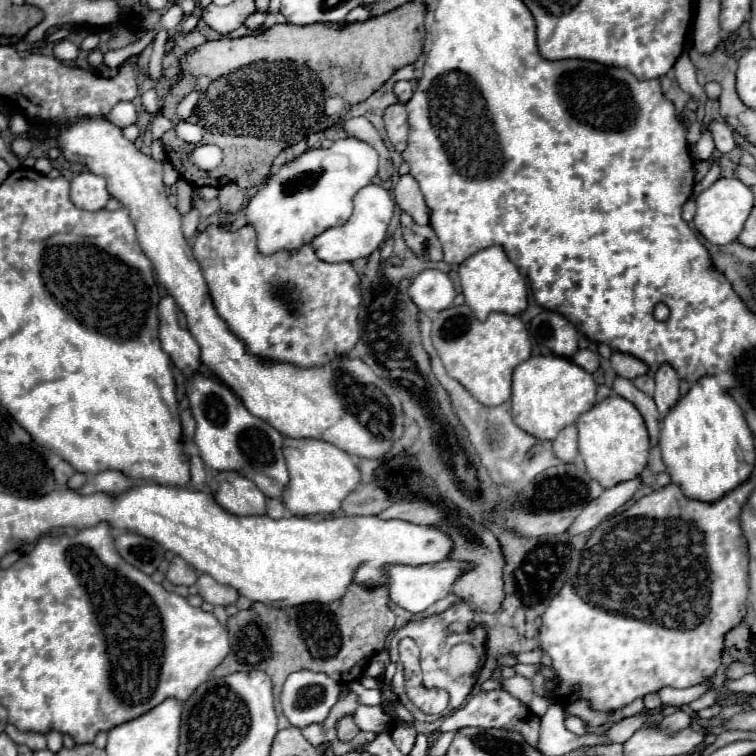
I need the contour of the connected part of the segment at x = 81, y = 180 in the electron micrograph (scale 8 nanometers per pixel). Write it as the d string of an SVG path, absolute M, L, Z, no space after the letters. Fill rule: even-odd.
M83 171L73 177L71 181L71 201L85 211L99 211L105 207L109 199L105 179L91 173Z

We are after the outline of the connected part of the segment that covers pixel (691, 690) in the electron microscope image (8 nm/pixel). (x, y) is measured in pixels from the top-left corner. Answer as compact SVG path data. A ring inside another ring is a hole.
M703 683L703 685L693 685L693 687L687 687L687 689L675 689L675 687L663 687L659 691L659 697L661 697L661 703L663 707L679 707L679 705L687 705L691 701L695 701L697 697L701 697L705 691L709 689L709 683Z

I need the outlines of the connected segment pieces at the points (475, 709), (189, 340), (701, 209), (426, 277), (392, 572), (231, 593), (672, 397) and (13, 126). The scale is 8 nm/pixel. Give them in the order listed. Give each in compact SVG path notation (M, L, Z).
M501 689L479 691L463 707L459 707L453 715L445 717L445 721L441 725L443 731L455 731L461 727L499 727L499 729L507 729L507 731L519 731L531 747L537 749L537 745L539 745L539 717L535 717L521 701L515 701L509 693L503 693Z
M171 295L163 297L157 305L159 315L159 341L171 361L189 377L199 369L199 345L189 331L177 323L177 305Z
M731 177L731 179L717 179L709 189L705 189L697 199L697 213L695 213L695 227L697 231L713 245L727 245L727 243L733 243L739 233L743 231L743 225L751 213L751 209L755 207L755 201L753 201L753 193L751 189L741 183L737 177Z
M425 269L411 283L409 297L421 311L443 311L453 305L455 287L447 273Z
M439 561L435 565L385 565L387 571L387 589L389 589L389 601L399 605L401 609L409 611L409 613L423 613L427 607L431 607L435 601L443 599L447 593L451 593L451 585L455 581L455 577L459 573L463 573L463 569L469 569L471 565L459 565L453 561Z
M199 575L197 589L199 589L199 595L211 605L229 605L237 601L237 591L229 585L217 583L211 575Z
M663 363L655 371L655 395L653 395L659 413L665 415L667 409L671 409L671 405L675 405L679 397L681 397L679 395L679 375L669 363Z
M19 113L11 115L11 119L9 119L9 131L13 135L23 135L23 133L27 133L27 129L29 129L29 123L27 123L27 119L23 115L19 115Z

